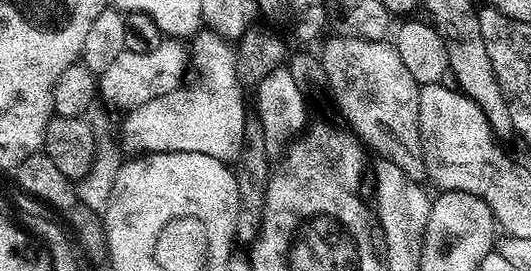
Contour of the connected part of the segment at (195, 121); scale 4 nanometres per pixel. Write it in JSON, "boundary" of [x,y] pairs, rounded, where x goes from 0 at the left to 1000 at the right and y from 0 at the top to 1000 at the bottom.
{"boundary":[[[386,125],[386,137],[379,148],[379,166],[371,177],[371,196],[362,196],[360,221],[371,232],[371,251],[379,266],[386,266],[394,251],[394,236],[401,236],[401,310],[394,310],[384,325],[382,314],[371,310],[365,325],[348,325],[350,317],[335,317],[326,325],[315,347],[307,347],[299,362],[284,362],[284,376],[269,376],[269,391],[260,399],[245,399],[234,417],[235,446],[228,458],[228,546],[235,568],[279,568],[282,561],[365,561],[367,568],[397,568],[411,590],[424,601],[441,601],[446,576],[456,550],[463,491],[465,465],[461,465],[461,384],[458,376],[458,347],[461,347],[458,321],[446,295],[446,273],[443,273],[443,188],[441,173],[433,162],[433,151],[426,137],[411,133],[407,125]]]}

